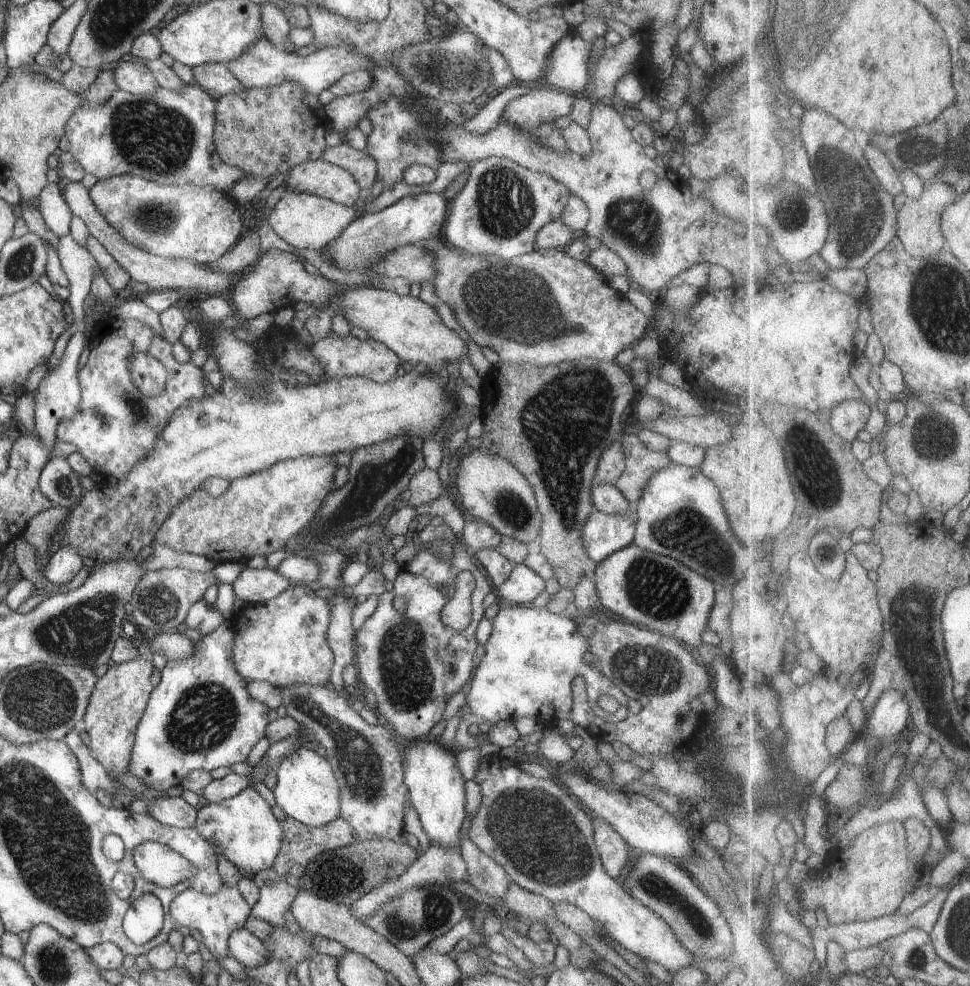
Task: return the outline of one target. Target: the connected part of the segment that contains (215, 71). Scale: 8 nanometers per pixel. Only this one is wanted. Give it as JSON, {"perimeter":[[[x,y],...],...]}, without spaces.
{"perimeter":[[[201,64],[193,68],[196,84],[220,96],[244,92],[242,82],[223,64]]]}

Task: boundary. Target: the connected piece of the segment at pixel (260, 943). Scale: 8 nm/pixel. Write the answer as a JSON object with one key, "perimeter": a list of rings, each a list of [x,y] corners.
{"perimeter":[[[239,928],[229,936],[229,956],[248,969],[270,961],[265,942],[246,928]]]}

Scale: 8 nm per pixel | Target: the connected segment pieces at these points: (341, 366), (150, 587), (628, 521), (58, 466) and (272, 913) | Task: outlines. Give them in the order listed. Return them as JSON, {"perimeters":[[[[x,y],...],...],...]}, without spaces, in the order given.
{"perimeters":[[[[332,330],[330,334],[326,334],[326,338],[318,338],[318,342],[311,346],[310,352],[322,366],[325,378],[364,377],[377,383],[385,383],[397,376],[398,366],[402,362],[387,346],[370,338],[368,341],[360,341],[352,335],[340,337]]],[[[176,567],[147,572],[136,585],[128,618],[141,634],[179,631],[192,605],[203,598],[204,592],[212,584],[221,583],[221,578],[214,571],[203,573]]],[[[594,511],[582,526],[582,544],[596,564],[607,556],[633,544],[636,513],[606,514]]],[[[58,453],[42,465],[38,488],[48,501],[69,510],[85,491],[80,485],[79,474],[74,472],[68,459]]],[[[280,878],[266,882],[259,888],[258,902],[251,906],[251,916],[266,921],[278,929],[287,930],[286,912],[290,910],[298,893],[299,888],[292,887]]]]}

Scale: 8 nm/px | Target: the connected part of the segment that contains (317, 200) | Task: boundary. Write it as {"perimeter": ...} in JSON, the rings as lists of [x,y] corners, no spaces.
{"perimeter":[[[290,190],[280,197],[272,213],[266,218],[266,222],[284,242],[291,246],[296,246],[302,251],[305,249],[320,251],[336,240],[356,216],[358,216],[357,206],[344,206],[321,196]]]}

